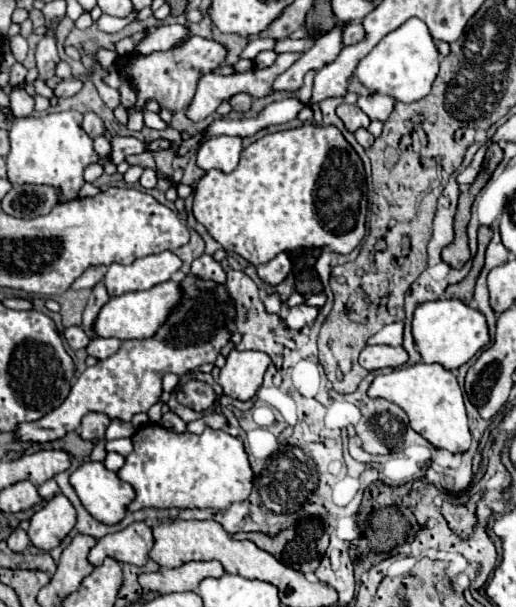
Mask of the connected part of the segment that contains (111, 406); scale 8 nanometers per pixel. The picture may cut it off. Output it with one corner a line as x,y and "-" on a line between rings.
185,275
181,285
181,301
169,313
161,329
151,339
141,341
123,341
121,349
107,359
97,361
97,365
87,367
75,385
71,387
69,397
45,417
19,425
17,435
23,441
47,443
65,437
65,433
75,431
81,425
85,413
97,411
105,413
111,419
119,417
131,421
137,413
147,413
151,405
161,401
163,393
163,375
165,373
191,373
205,363
215,363
225,343
231,339
235,323
235,303
229,297
225,285
219,285
211,279
201,279
195,275

